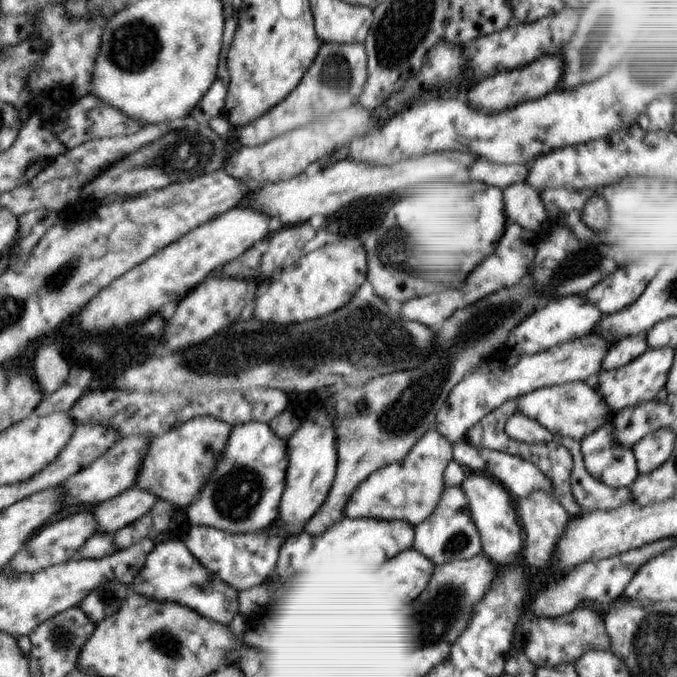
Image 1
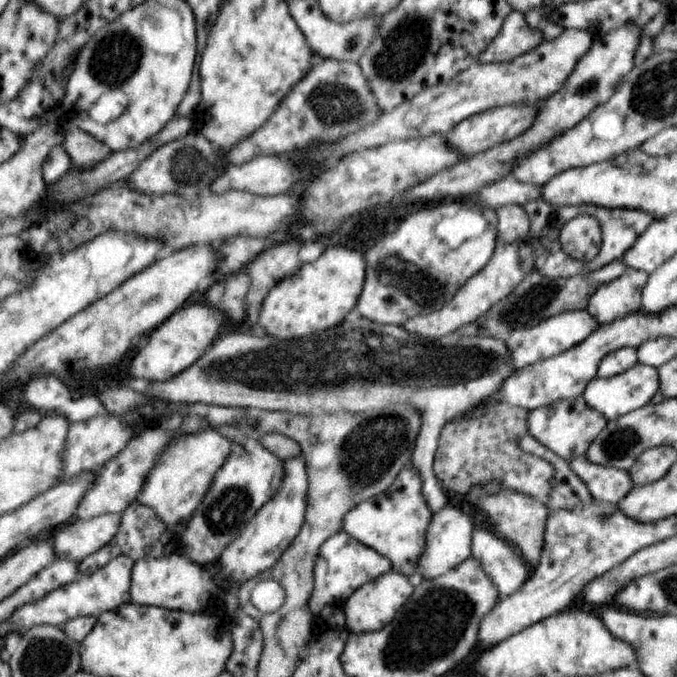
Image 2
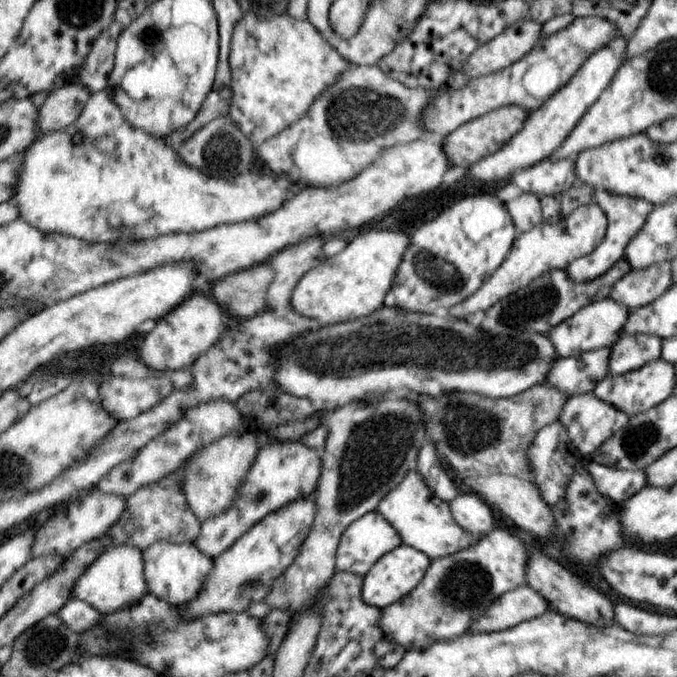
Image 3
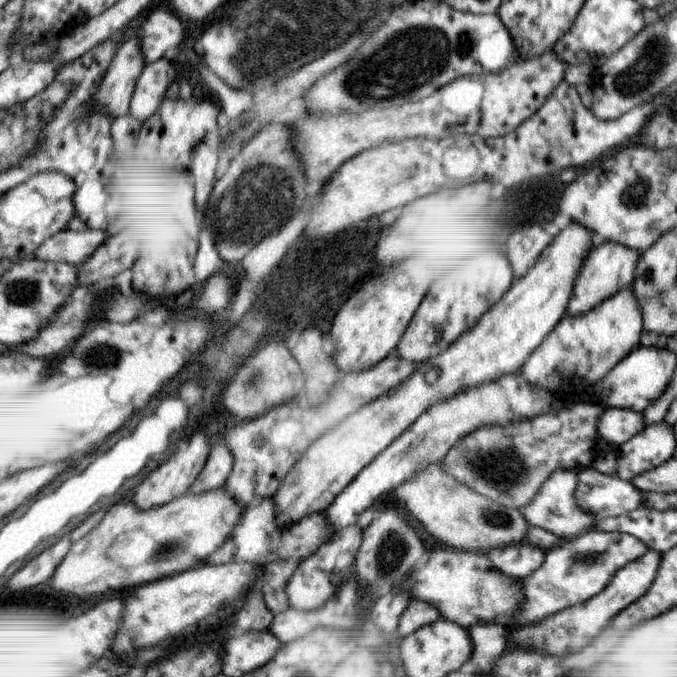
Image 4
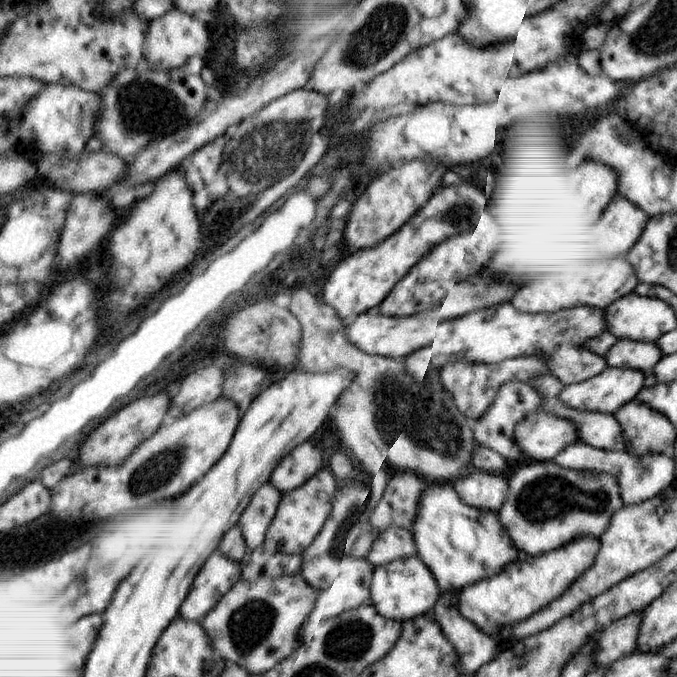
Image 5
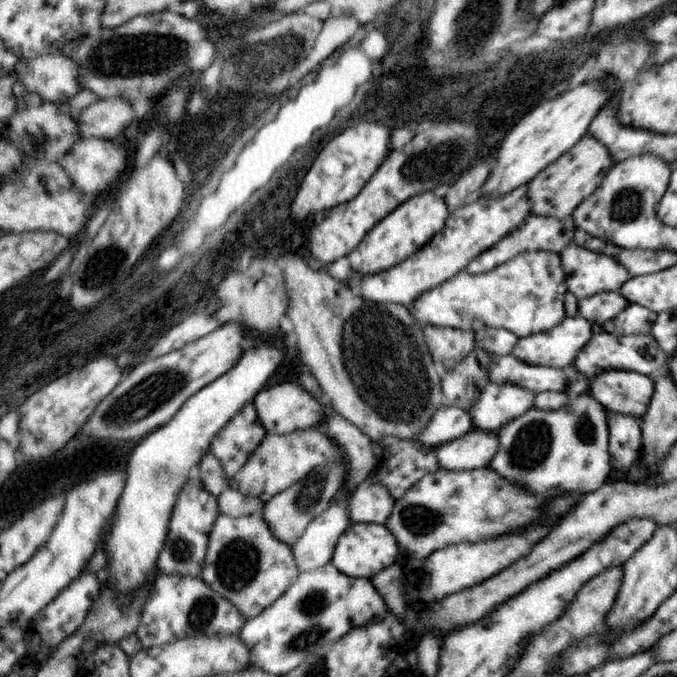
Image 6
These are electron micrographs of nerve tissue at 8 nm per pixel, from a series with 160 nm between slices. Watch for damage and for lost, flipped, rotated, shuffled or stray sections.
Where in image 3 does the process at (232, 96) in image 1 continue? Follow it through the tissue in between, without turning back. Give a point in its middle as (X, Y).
(274, 71)

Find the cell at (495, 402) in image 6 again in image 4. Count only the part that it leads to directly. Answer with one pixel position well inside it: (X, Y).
(605, 496)

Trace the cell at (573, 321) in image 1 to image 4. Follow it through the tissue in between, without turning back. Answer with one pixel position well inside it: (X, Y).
(642, 378)

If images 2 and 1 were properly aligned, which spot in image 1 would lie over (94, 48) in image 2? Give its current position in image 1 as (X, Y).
(109, 39)

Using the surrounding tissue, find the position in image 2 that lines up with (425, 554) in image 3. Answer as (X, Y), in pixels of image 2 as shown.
(406, 584)

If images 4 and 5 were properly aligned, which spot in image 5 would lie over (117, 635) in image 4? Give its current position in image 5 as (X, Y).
(89, 568)

